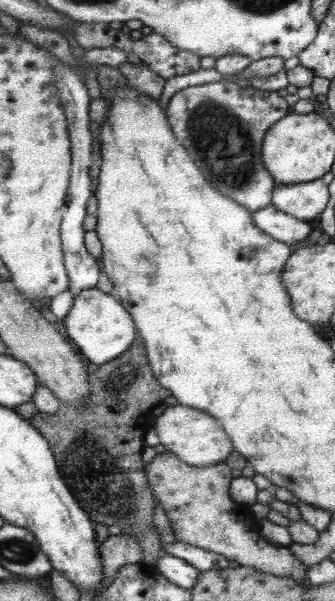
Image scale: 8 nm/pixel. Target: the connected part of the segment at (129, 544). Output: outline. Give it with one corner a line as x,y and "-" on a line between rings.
121,533
107,537
100,548
103,578
113,576
123,565
142,562
141,547
132,534

